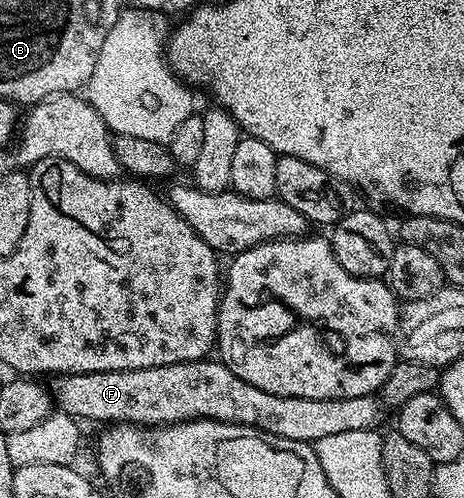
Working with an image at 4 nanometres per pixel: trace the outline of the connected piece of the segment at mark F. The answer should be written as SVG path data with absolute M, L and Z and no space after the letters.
M219 360L199 362L179 362L162 364L137 370L111 370L93 374L62 374L50 382L53 403L70 417L88 422L108 422L104 424L131 424L136 428L167 428L174 422L229 422L241 428L259 432L269 438L285 438L297 444L314 444L325 436L335 436L337 432L362 432L376 430L380 422L382 403L379 397L350 396L334 400L310 400L298 396L274 396L274 392L262 392L254 384L246 384L242 376L234 376Z

